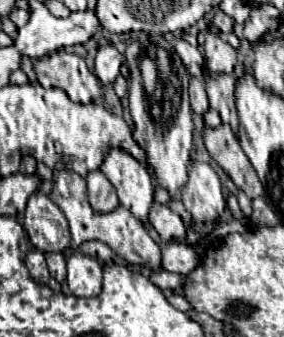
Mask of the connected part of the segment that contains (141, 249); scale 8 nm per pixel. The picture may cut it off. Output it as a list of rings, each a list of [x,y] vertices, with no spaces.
[[[55,171],[55,187],[53,187],[53,193],[51,193],[51,201],[67,217],[73,245],[81,245],[83,241],[95,239],[95,241],[101,241],[101,243],[109,245],[115,251],[117,257],[125,259],[131,265],[147,267],[151,271],[161,267],[161,247],[149,237],[149,233],[145,231],[141,221],[135,219],[133,213],[125,207],[117,207],[111,213],[95,213],[89,207],[87,185],[85,185],[85,179],[81,175],[71,173],[71,171]]]

